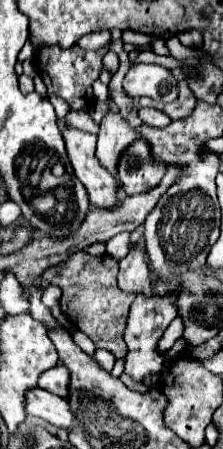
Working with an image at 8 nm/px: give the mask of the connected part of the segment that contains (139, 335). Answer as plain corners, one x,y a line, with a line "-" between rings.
169,291
167,295
151,293
149,297
139,293
137,299
131,305
131,313
129,313
129,319
127,319
127,329
125,329
125,341
127,341
127,347
129,347
127,361
125,361
125,373
129,373
137,383
141,383
147,373
159,373
163,363
167,361
157,351
157,343
159,343
163,331
167,329
167,325
177,317
175,301
177,301
175,291

